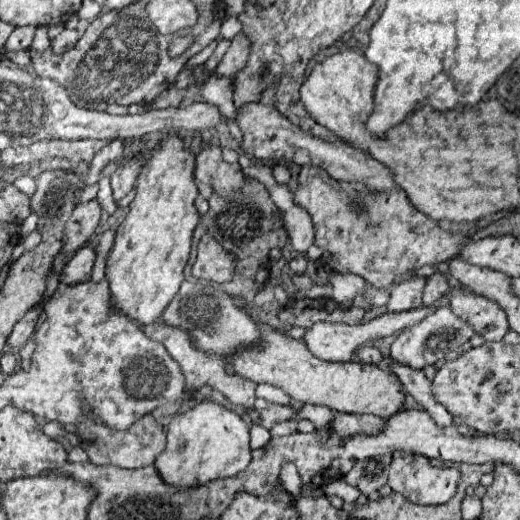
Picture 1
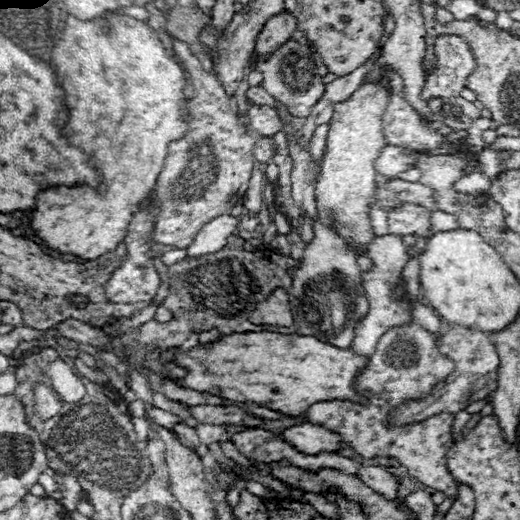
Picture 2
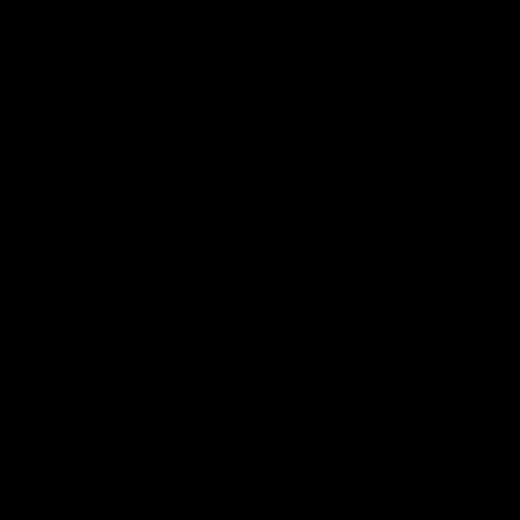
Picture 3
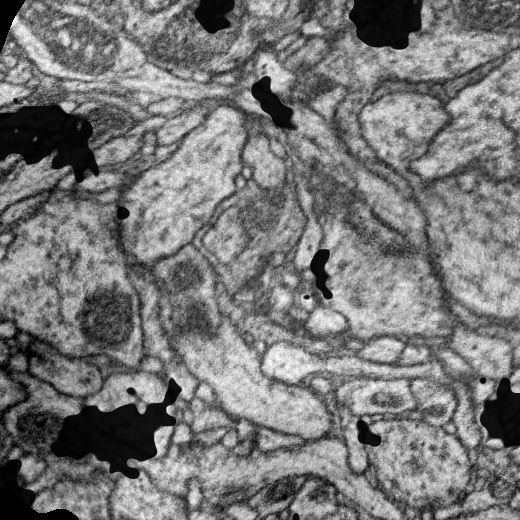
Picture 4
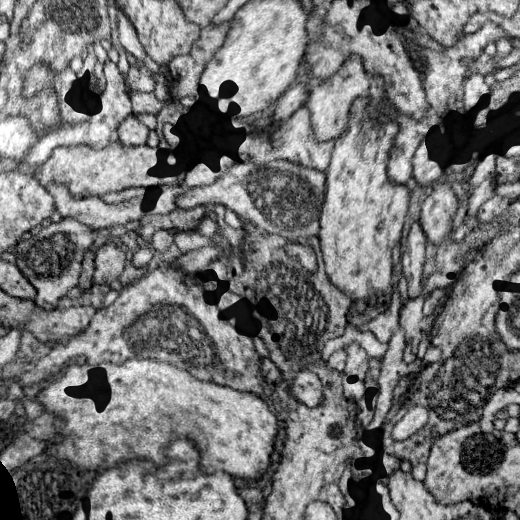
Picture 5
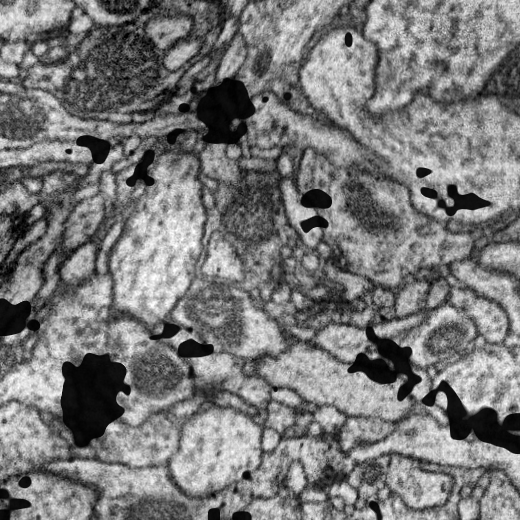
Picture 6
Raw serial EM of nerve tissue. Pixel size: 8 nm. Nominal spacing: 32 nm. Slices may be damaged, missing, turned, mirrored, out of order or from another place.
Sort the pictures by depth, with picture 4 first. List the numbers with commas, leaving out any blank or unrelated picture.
4, 1, 6, 2, 5

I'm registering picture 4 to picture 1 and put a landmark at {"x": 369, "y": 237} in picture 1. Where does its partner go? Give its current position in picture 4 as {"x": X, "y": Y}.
{"x": 369, "y": 283}

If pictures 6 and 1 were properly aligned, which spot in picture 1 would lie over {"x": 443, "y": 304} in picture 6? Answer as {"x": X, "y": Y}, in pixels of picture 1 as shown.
{"x": 438, "y": 303}

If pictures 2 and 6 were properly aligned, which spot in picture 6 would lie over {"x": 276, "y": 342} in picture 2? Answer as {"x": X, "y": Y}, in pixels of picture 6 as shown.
{"x": 187, "y": 254}

